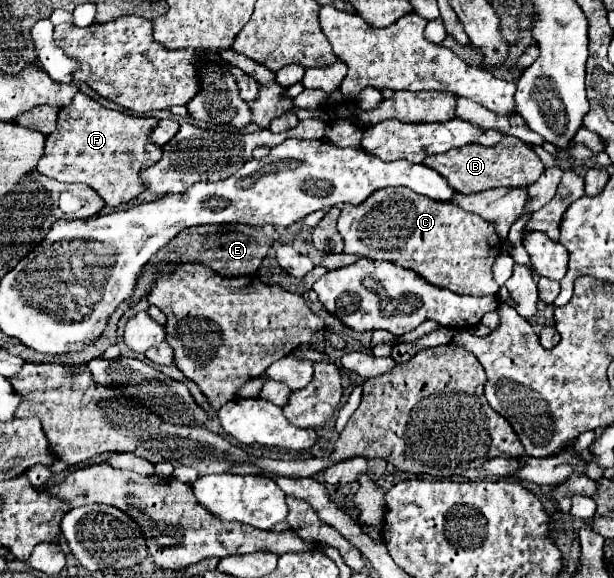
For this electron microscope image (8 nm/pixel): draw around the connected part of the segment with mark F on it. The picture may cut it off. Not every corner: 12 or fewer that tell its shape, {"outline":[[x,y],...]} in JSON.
{"outline":[[79,92],[37,170],[91,186],[107,206],[145,190],[157,118]]}

